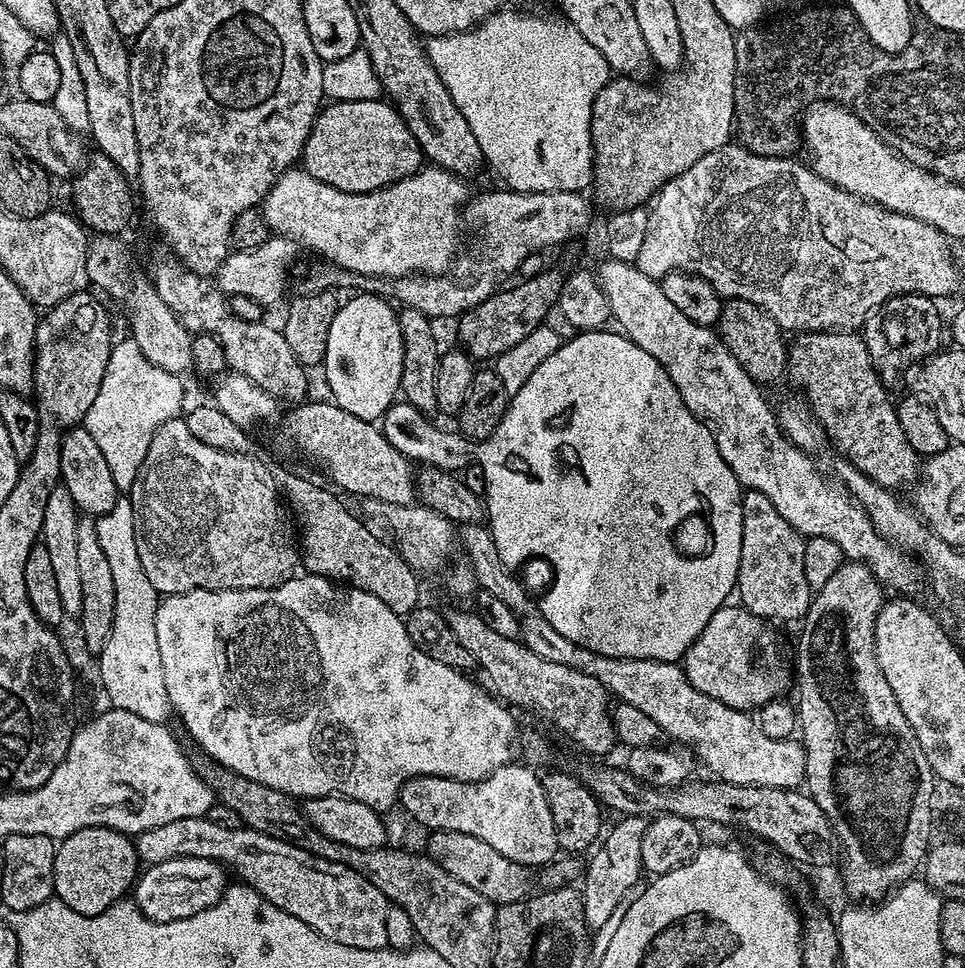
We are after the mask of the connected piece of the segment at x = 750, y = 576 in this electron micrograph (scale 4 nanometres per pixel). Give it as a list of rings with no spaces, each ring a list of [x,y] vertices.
[[[748,490],[743,493],[742,518],[742,556],[736,579],[739,603],[748,612],[765,617],[801,621],[814,595],[803,571],[805,537],[778,514],[770,498],[761,492]]]

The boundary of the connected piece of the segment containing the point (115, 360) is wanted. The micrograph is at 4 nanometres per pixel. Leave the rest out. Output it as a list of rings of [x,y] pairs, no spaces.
[[[124,338],[113,343],[98,398],[94,398],[94,406],[90,406],[84,416],[82,427],[94,438],[94,442],[98,442],[110,466],[110,474],[114,474],[117,489],[132,489],[134,478],[146,458],[146,450],[150,450],[150,442],[158,426],[181,415],[185,404],[184,384],[180,380],[183,379],[177,373],[154,366],[154,362],[142,354],[138,342]]]

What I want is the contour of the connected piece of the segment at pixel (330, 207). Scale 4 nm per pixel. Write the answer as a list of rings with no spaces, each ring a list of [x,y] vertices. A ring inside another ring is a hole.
[[[293,166],[287,168],[264,195],[262,211],[269,229],[275,235],[294,240],[303,247],[305,244],[310,251],[325,256],[329,265],[360,276],[438,276],[447,273],[457,259],[455,256],[456,247],[460,244],[462,209],[470,199],[470,193],[464,184],[467,183],[453,172],[435,166],[424,166],[413,176],[407,176],[373,192],[343,192],[334,186],[318,182],[303,167]]]

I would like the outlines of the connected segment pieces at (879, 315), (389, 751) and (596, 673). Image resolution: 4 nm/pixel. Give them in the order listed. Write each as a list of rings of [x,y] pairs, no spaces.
[[[919,294],[892,296],[883,306],[874,309],[864,321],[862,325],[864,345],[868,351],[868,357],[872,359],[873,368],[885,385],[892,386],[892,383],[912,363],[915,365],[941,351],[938,332],[942,319],[936,304],[937,301],[930,296]]]
[[[297,574],[277,588],[195,588],[161,599],[156,611],[156,633],[171,711],[180,715],[185,728],[204,751],[201,753],[239,776],[262,782],[293,798],[345,796],[354,798],[354,802],[363,802],[375,812],[388,814],[392,807],[397,807],[404,783],[415,776],[445,776],[458,782],[474,782],[484,780],[494,774],[494,770],[513,763],[512,747],[518,744],[513,709],[497,699],[487,687],[479,688],[471,680],[471,675],[442,666],[442,662],[434,662],[430,654],[422,654],[406,630],[404,617],[394,614],[382,598],[374,598],[374,594],[361,588],[311,574]]]
[[[533,610],[520,621],[519,639],[534,650],[538,658],[570,666],[598,678],[619,703],[629,704],[646,714],[660,728],[665,737],[673,736],[696,750],[696,756],[709,768],[717,781],[725,784],[749,784],[750,786],[774,786],[799,789],[805,783],[806,754],[799,739],[779,740],[766,738],[749,713],[726,706],[710,694],[702,694],[690,686],[683,667],[667,660],[627,660],[610,658],[562,638],[550,622]]]

